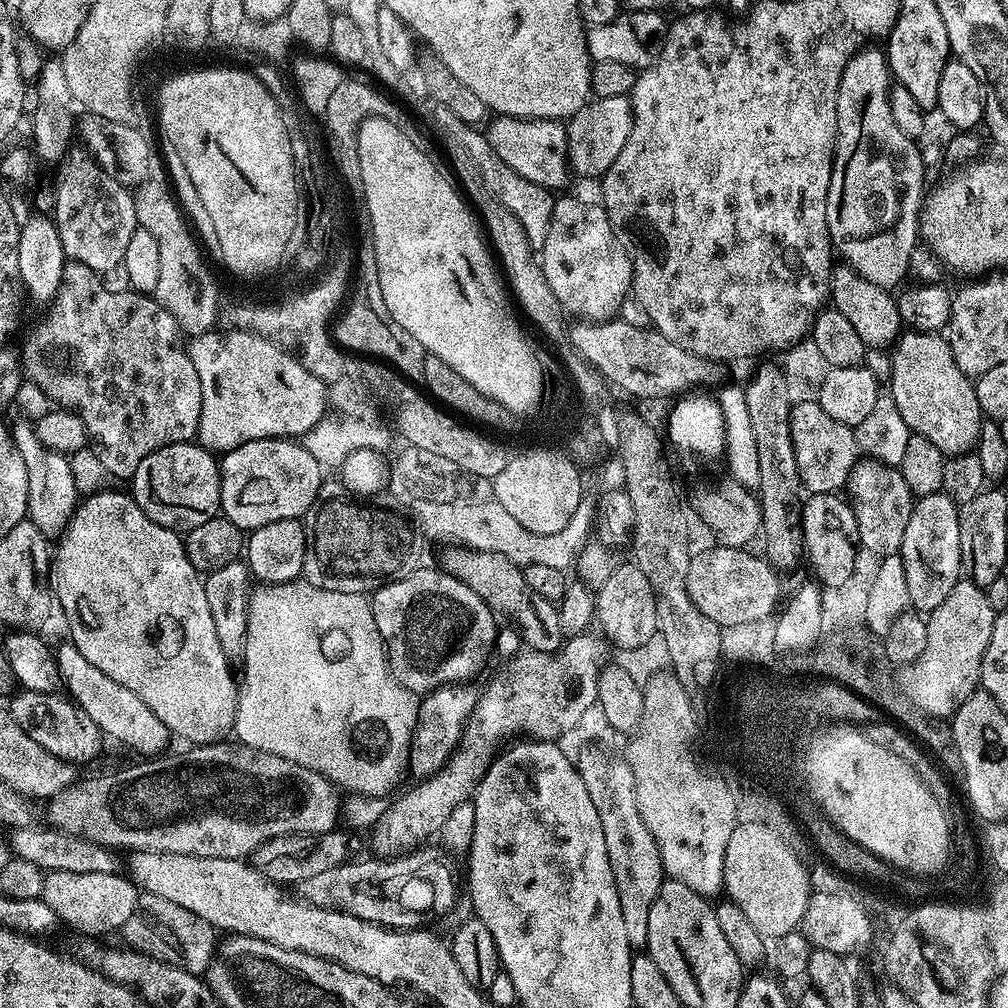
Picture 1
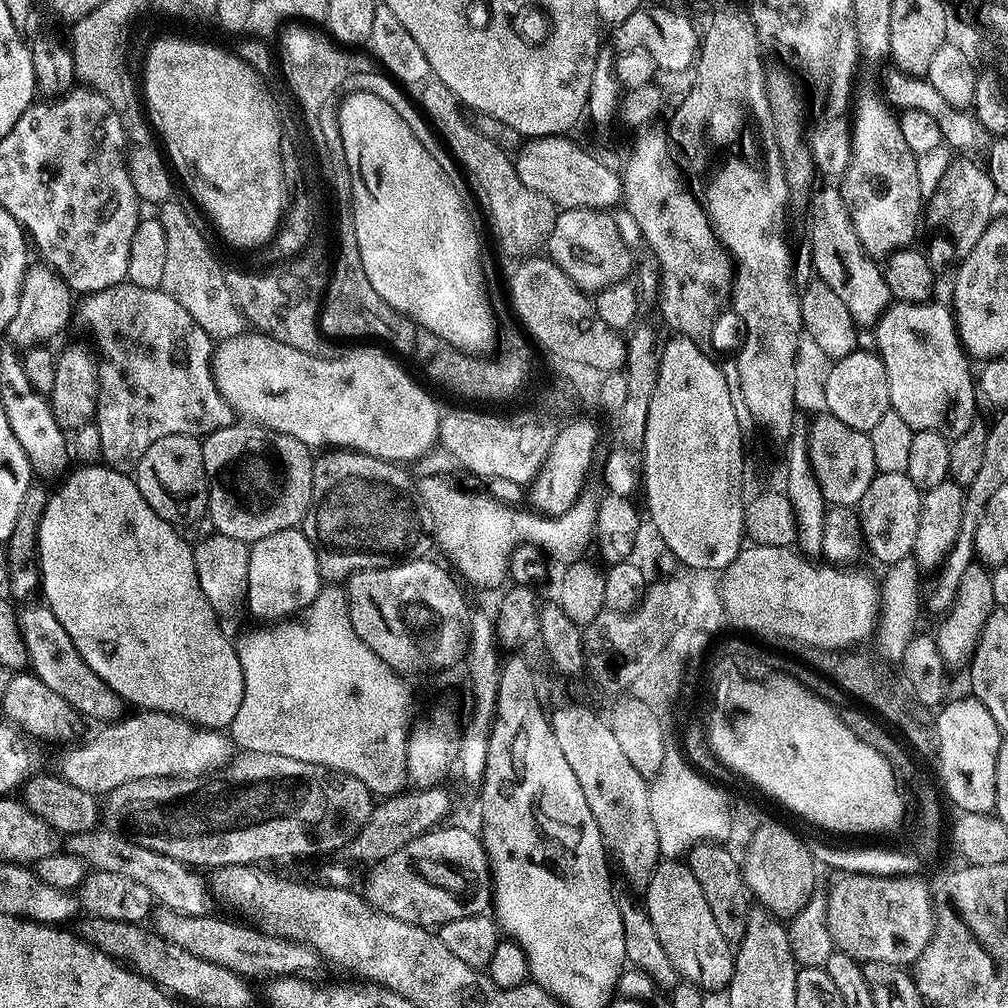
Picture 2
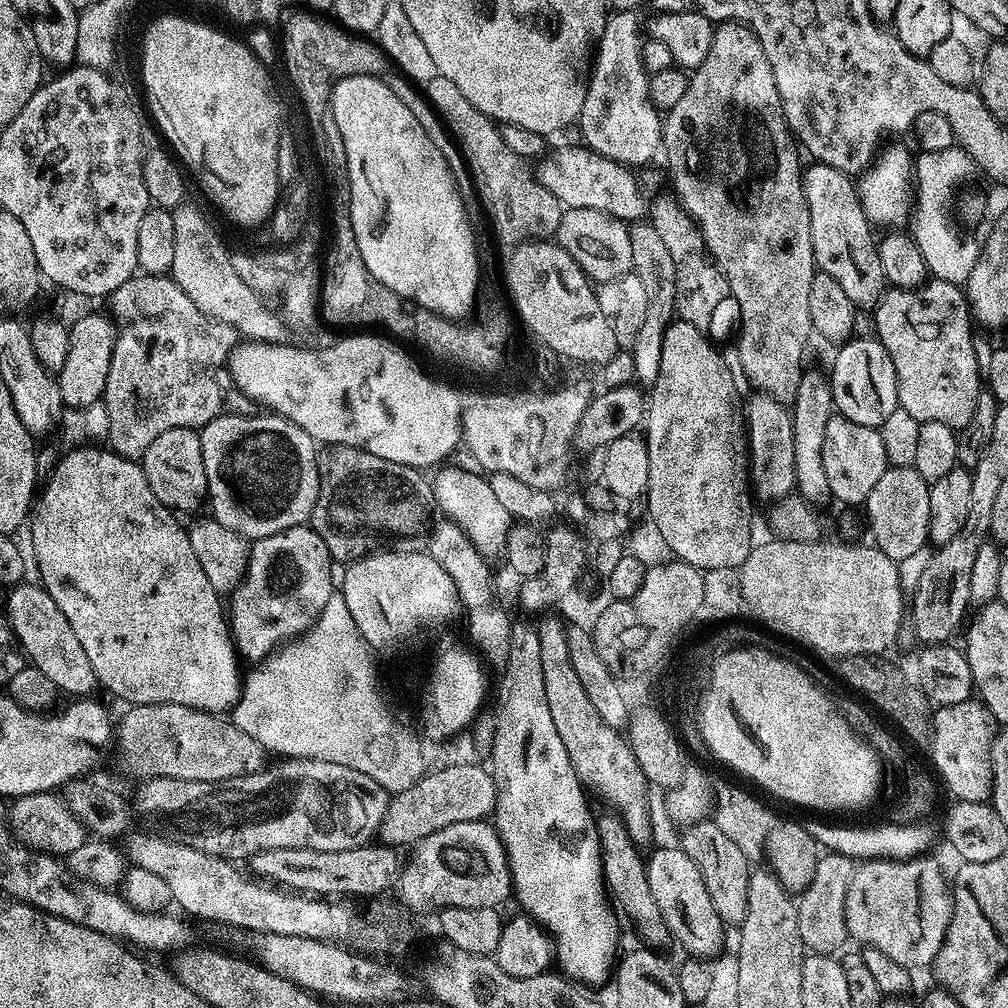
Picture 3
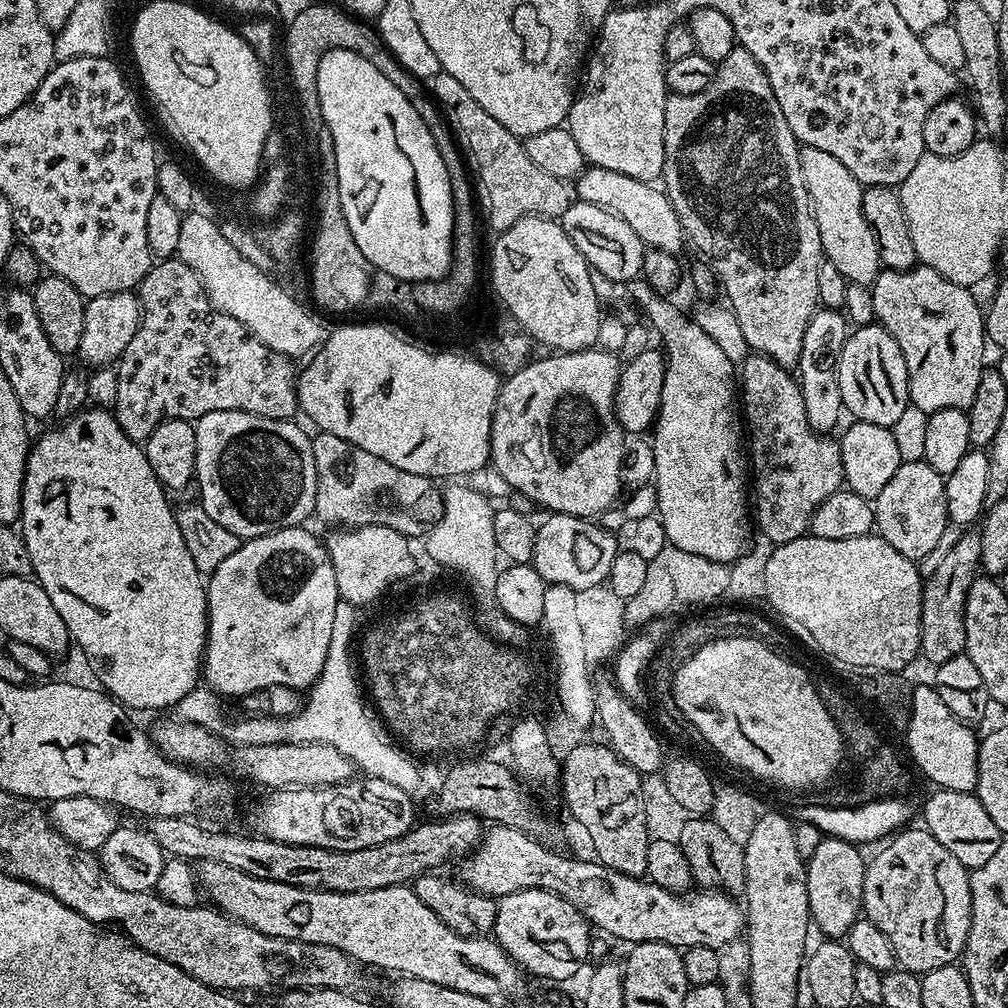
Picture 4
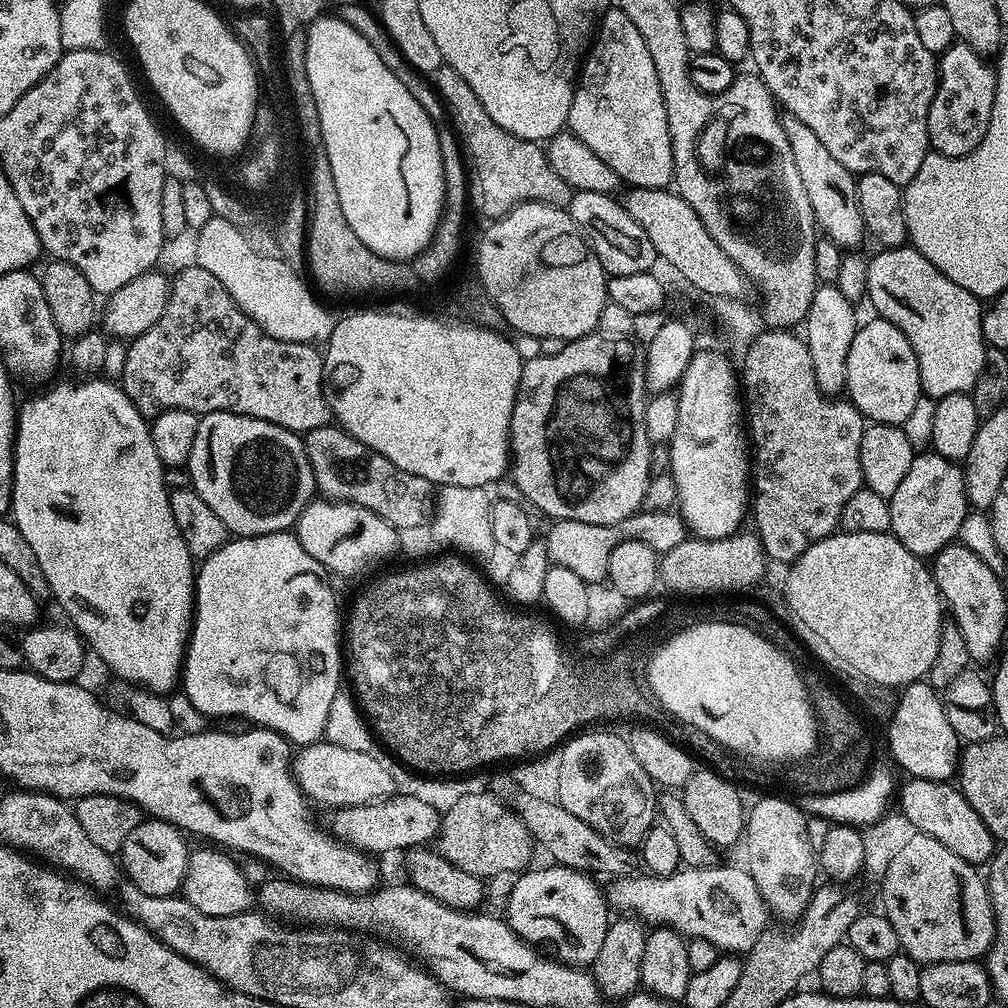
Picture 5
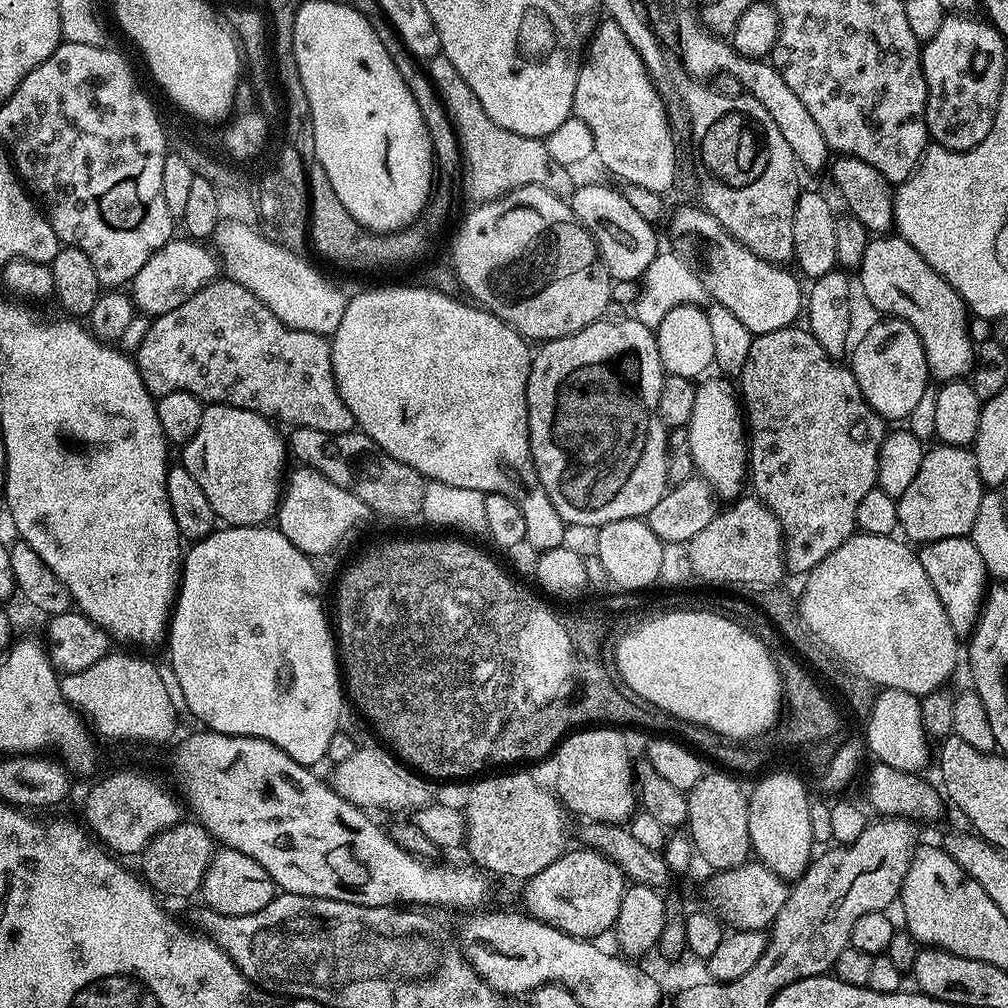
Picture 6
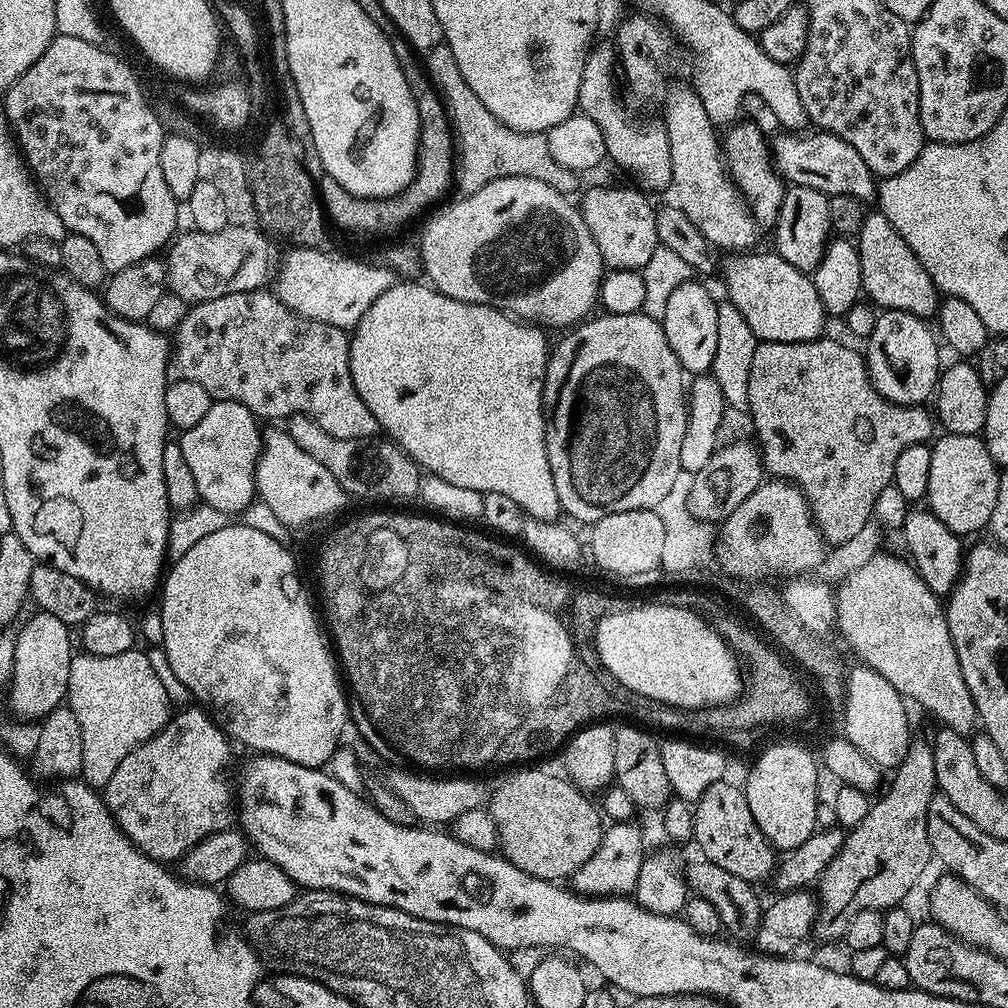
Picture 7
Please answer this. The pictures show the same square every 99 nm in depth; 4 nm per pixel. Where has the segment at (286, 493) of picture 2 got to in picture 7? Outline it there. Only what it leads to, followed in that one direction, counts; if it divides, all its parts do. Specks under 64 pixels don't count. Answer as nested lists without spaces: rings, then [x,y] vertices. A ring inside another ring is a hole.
[[[217,400],[206,410],[198,426],[183,429],[184,437],[179,437],[178,443],[205,505],[227,514],[241,514],[257,499],[256,463],[260,457],[262,428],[256,424],[258,417],[246,406]]]

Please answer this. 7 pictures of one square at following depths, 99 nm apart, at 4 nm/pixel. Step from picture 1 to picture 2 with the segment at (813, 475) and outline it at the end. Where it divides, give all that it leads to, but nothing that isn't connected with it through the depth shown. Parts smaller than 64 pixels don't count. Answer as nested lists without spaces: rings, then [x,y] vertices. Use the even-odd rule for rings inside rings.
[[[827,414],[817,415],[813,420],[816,421],[812,429],[806,432],[808,456],[825,501],[829,505],[859,505],[870,482],[878,475],[869,433],[854,430]]]

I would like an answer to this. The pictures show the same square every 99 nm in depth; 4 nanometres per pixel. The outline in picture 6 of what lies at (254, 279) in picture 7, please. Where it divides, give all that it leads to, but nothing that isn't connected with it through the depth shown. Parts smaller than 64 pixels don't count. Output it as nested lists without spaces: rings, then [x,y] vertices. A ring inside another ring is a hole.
[[[173,238],[164,243],[130,281],[130,297],[137,313],[149,318],[166,314],[174,310],[174,306],[182,306],[186,298],[198,294],[198,290],[221,275],[222,265],[207,243],[191,238],[183,239]]]

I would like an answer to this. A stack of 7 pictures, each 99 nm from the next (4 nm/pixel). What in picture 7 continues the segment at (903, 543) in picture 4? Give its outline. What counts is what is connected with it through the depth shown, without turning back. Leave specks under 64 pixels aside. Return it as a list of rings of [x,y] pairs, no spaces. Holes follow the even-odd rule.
[[[949,432],[941,437],[940,441],[937,439],[931,445],[930,476],[926,495],[927,511],[936,515],[947,528],[961,538],[967,538],[971,532],[983,533],[987,529],[990,514],[994,512],[994,502],[998,500],[1001,469],[994,462],[994,458],[990,458],[990,450],[986,450],[986,442],[979,435]]]

